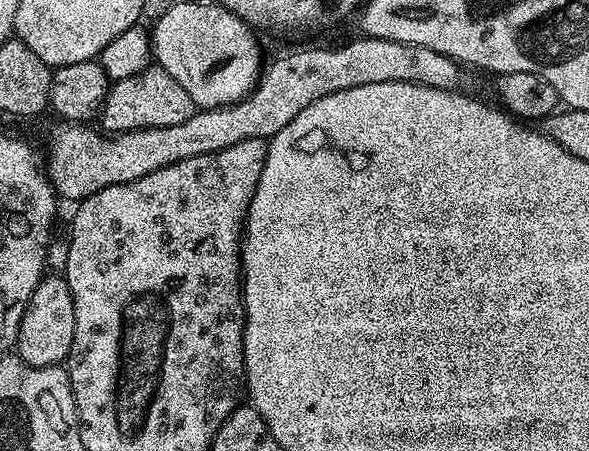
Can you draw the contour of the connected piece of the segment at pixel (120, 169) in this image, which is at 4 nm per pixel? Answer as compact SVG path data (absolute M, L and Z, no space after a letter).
M357 38L350 39L339 47L306 47L303 51L292 52L291 55L282 55L271 67L269 64L261 72L257 87L249 91L239 103L233 103L230 107L207 107L195 110L194 115L188 117L188 121L180 121L180 125L153 127L143 131L124 131L103 137L97 130L96 132L89 131L89 126L66 121L59 122L57 124L59 127L50 135L50 159L48 155L50 184L63 200L81 201L92 193L100 193L100 189L108 189L111 185L131 183L140 177L148 177L148 173L156 173L156 169L176 165L176 161L188 161L188 157L200 157L204 153L216 153L220 149L228 149L228 145L236 145L236 141L269 140L276 133L280 133L280 129L284 129L288 121L304 113L308 105L332 93L340 93L344 89L352 89L360 85L419 83L425 87L445 91L453 91L459 86L457 83L462 79L463 68L457 59L449 59L444 53L436 53L432 49L424 49L391 39Z

